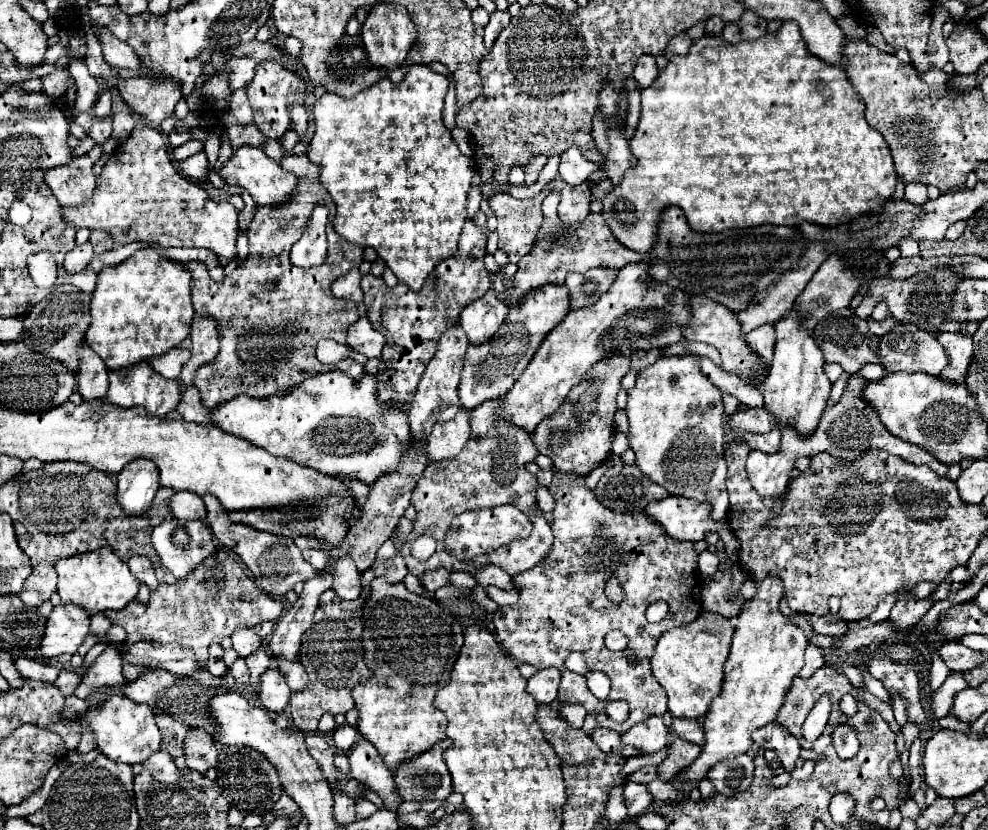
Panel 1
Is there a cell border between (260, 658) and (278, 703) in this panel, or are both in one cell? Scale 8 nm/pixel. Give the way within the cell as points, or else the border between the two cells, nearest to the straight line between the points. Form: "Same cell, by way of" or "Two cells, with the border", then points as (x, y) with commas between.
Two cells, with the border (257, 695), (259, 693), (259, 687), (261, 686), (261, 677), (264, 675), (264, 672), (271, 670), (274, 666)

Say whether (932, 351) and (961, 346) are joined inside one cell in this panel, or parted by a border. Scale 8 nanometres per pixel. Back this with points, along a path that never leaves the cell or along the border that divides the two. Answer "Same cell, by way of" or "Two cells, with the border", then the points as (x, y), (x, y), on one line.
Two cells, with the border (936, 333), (936, 340), (942, 345), (949, 358), (949, 366), (942, 370), (939, 377)

